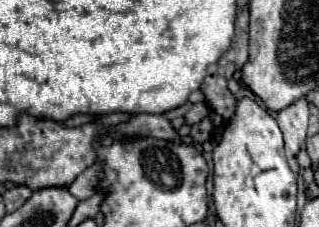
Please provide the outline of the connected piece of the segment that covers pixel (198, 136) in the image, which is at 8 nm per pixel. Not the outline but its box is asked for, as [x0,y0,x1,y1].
[190,121,212,143]

